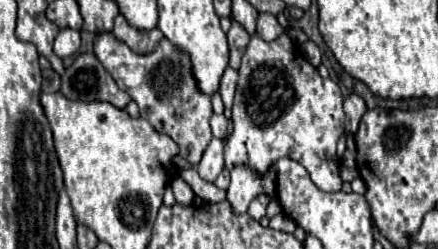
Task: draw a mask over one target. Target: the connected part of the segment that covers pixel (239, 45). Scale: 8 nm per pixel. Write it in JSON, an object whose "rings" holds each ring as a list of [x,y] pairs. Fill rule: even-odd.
{"rings":[[[231,17],[233,21],[233,27],[229,29],[227,37],[229,37],[229,49],[231,49],[231,59],[229,59],[229,67],[231,69],[237,69],[239,67],[239,61],[243,57],[243,51],[249,43],[249,33]]]}

